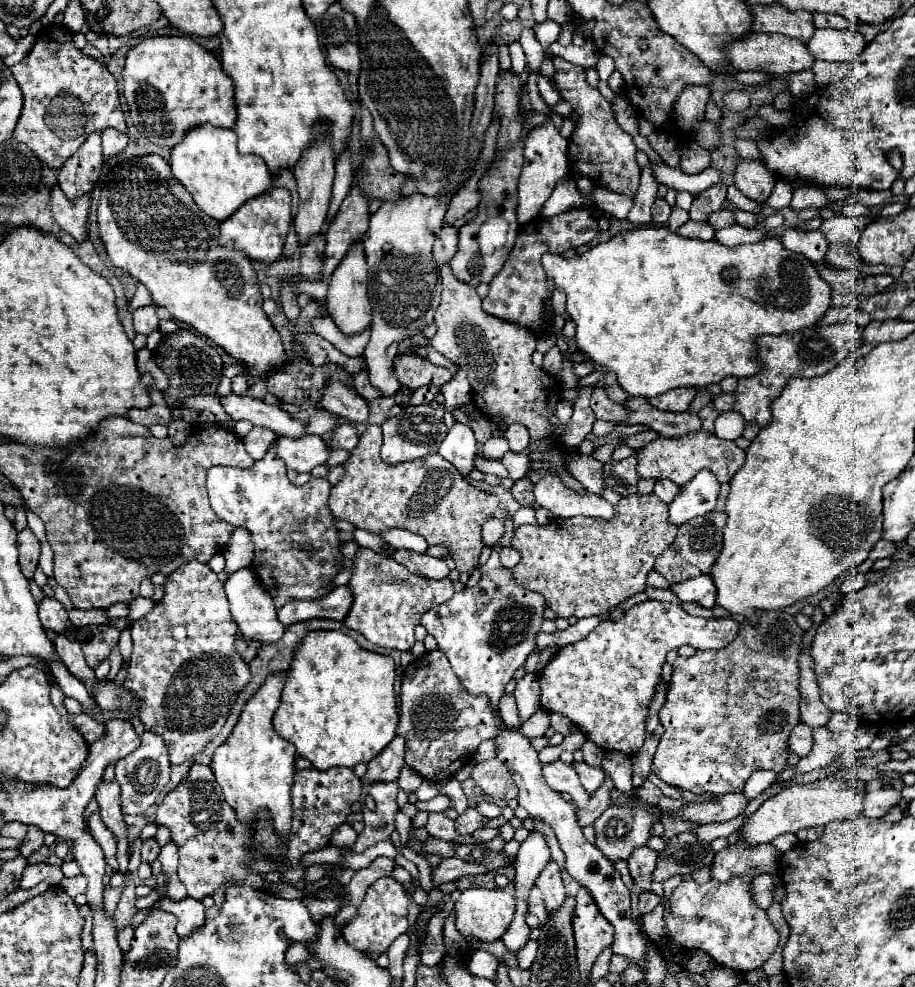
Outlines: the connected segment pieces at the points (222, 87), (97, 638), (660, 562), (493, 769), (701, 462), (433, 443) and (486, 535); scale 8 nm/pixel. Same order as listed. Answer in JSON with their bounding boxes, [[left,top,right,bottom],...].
[[123,37,237,149],[77,625,121,669],[655,513,725,585],[471,759,519,801],[635,431,745,487],[381,403,447,463],[481,517,505,547]]

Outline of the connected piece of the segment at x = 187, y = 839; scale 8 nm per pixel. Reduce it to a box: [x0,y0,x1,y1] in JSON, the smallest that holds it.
[155,763,269,901]

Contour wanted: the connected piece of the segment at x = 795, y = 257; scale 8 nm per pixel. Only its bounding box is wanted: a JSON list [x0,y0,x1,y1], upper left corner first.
[543,227,831,397]

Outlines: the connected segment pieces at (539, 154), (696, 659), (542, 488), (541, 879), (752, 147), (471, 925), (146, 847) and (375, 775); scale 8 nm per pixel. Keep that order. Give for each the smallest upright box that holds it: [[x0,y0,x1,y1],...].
[[517,121,569,223],[653,611,803,795],[533,475,615,519],[535,861,565,915],[737,139,763,163],[455,887,515,959],[141,839,159,865],[361,737,405,783]]

